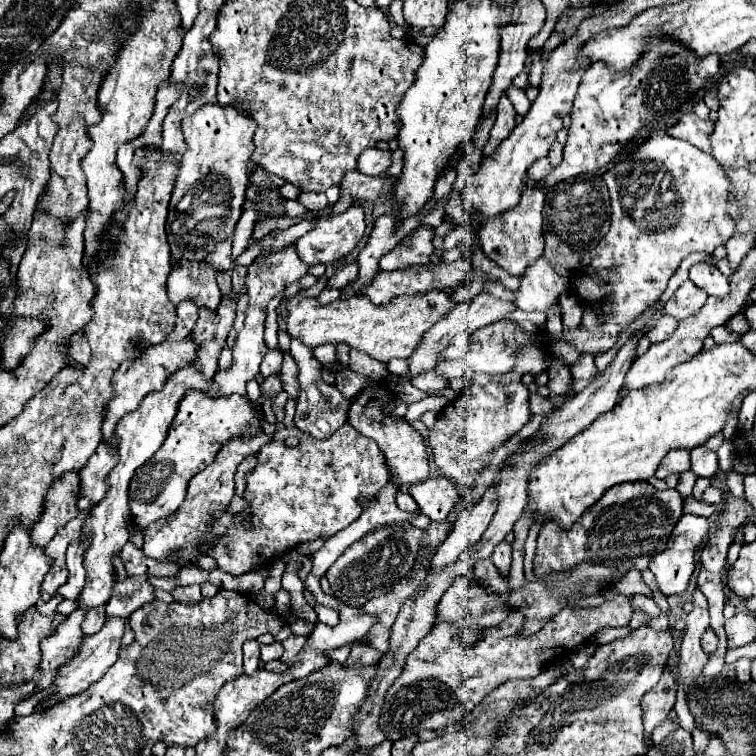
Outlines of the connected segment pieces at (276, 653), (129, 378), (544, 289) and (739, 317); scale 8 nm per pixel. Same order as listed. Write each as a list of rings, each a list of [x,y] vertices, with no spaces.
[[[273,642],[269,646],[261,646],[261,662],[269,662],[269,660],[279,660],[283,654],[283,644],[281,642]]]
[[[189,336],[181,342],[161,342],[161,346],[149,346],[149,350],[145,350],[145,354],[141,354],[141,358],[135,358],[131,362],[123,362],[117,370],[117,374],[113,376],[115,382],[115,398],[109,402],[107,406],[107,418],[103,422],[103,438],[109,440],[115,432],[115,424],[121,420],[123,414],[133,412],[139,408],[139,402],[153,390],[161,390],[161,386],[165,384],[165,378],[173,372],[177,372],[183,364],[191,362],[195,358],[199,350],[199,344]]]
[[[539,258],[525,270],[515,304],[527,312],[551,312],[557,306],[559,294],[567,290],[567,284],[565,276],[559,276],[545,258]]]
[[[739,313],[733,317],[731,317],[726,323],[726,328],[730,330],[734,330],[740,334],[745,334],[748,332],[751,327],[742,313]]]

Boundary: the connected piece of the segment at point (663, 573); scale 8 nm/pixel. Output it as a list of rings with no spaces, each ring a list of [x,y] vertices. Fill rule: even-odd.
[[[695,514],[681,516],[681,520],[677,522],[677,526],[667,542],[667,548],[649,562],[649,570],[655,574],[657,586],[665,596],[681,594],[689,586],[689,578],[695,572],[695,550],[707,536],[709,536],[709,520],[707,518],[701,518]]]

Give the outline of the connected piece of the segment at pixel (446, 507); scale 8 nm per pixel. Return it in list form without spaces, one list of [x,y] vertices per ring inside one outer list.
[[[429,478],[427,482],[413,484],[409,486],[409,494],[417,502],[420,512],[427,514],[433,522],[445,520],[459,498],[455,484],[449,478]]]

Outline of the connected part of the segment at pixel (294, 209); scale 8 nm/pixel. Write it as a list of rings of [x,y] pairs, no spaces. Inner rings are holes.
[[[287,200],[285,202],[285,214],[283,214],[283,218],[295,218],[295,216],[303,216],[307,210],[297,202],[297,200]]]

